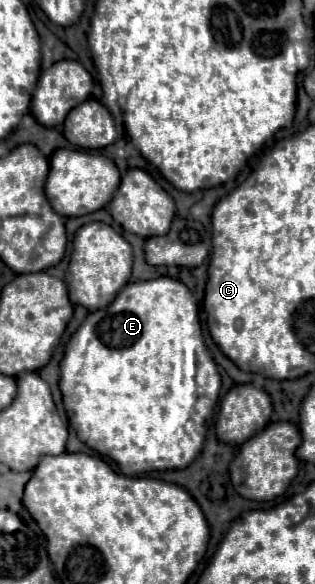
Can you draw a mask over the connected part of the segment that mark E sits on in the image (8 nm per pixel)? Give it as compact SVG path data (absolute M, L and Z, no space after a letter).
M157 277L151 281L131 281L127 283L117 299L107 305L105 309L99 309L95 313L89 313L83 325L71 335L69 343L65 345L65 353L61 359L61 379L59 389L63 393L63 405L69 417L71 427L77 431L77 437L97 453L113 459L125 475L139 475L147 471L165 471L165 469L185 469L197 455L199 455L208 422L211 419L213 408L219 400L221 389L221 377L217 371L217 365L205 346L201 325L199 325L199 306L193 293L177 279L171 277Z

